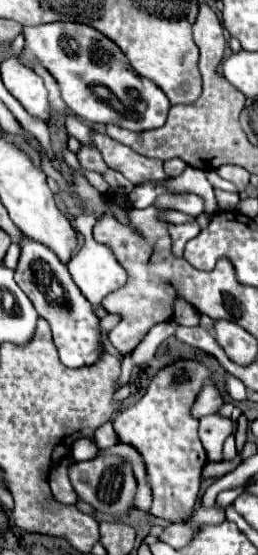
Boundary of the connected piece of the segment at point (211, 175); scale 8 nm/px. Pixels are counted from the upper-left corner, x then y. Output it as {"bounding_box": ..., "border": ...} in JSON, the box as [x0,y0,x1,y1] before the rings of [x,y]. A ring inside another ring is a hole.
{"bounding_box":[207,170,237,192],"border":[[[211,170],[211,172],[207,172],[207,178],[209,178],[209,182],[213,184],[213,188],[221,188],[221,190],[235,190],[237,192],[237,188],[235,188],[235,184],[231,184],[231,182],[227,182],[227,180],[223,180],[223,178],[219,178],[217,174],[215,174],[215,170]]]}

